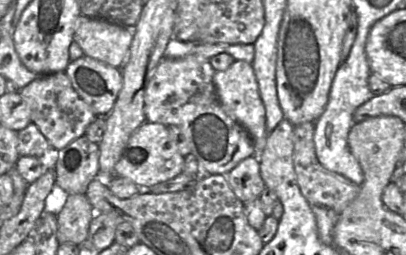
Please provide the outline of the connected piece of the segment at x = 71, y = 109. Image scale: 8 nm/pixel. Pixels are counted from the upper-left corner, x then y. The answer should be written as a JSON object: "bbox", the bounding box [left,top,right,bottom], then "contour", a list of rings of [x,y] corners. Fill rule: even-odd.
{"bbox":[19,72,97,151],"contour":[[[65,72],[39,75],[19,91],[30,108],[31,122],[37,126],[52,148],[59,151],[85,136],[87,127],[97,118],[78,95]]]}

